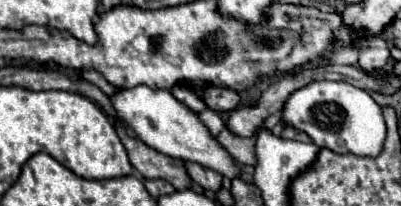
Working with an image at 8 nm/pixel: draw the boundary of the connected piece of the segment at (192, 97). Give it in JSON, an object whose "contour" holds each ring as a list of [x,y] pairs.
{"contour":[[[176,84],[172,88],[172,94],[174,94],[176,100],[180,100],[182,104],[186,104],[194,114],[200,114],[200,112],[206,110],[206,102],[190,86],[186,86],[186,84]]]}

